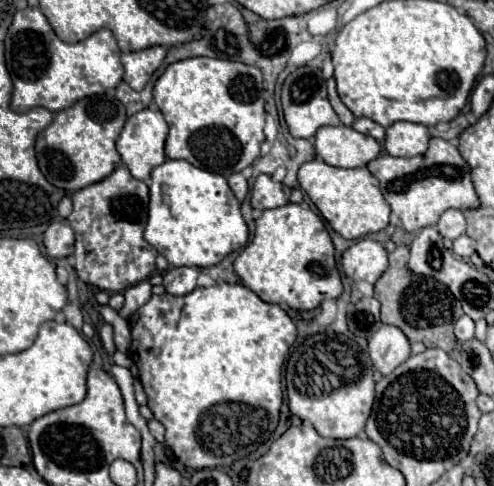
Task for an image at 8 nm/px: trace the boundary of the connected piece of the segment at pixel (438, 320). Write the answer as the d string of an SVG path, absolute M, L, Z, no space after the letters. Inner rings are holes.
M398 245L388 255L388 269L374 285L374 297L382 305L382 323L394 325L402 329L410 343L420 341L426 347L440 347L452 353L454 341L454 323L464 315L460 301L444 287L440 281L432 277L414 275L408 267L408 247Z

